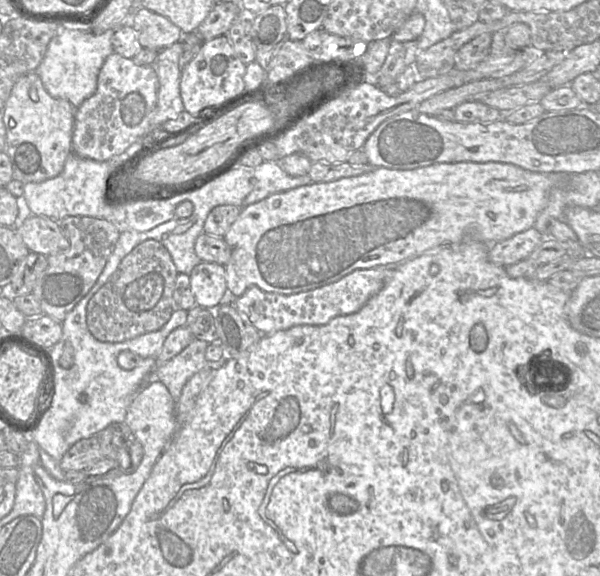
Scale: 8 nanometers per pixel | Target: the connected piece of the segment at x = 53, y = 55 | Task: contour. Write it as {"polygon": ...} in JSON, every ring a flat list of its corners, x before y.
{"polygon":[[73,29,59,30,50,40,45,56,35,72,46,91,54,98,65,99,77,109,97,88,98,75,106,58,114,53,112,37,115,29,100,34]]}

